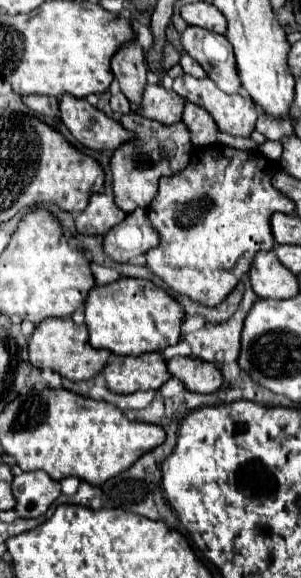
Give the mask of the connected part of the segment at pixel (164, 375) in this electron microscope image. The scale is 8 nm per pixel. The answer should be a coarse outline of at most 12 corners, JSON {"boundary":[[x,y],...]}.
{"boundary":[[158,352],[112,356],[102,370],[116,394],[158,390],[170,380]]}

